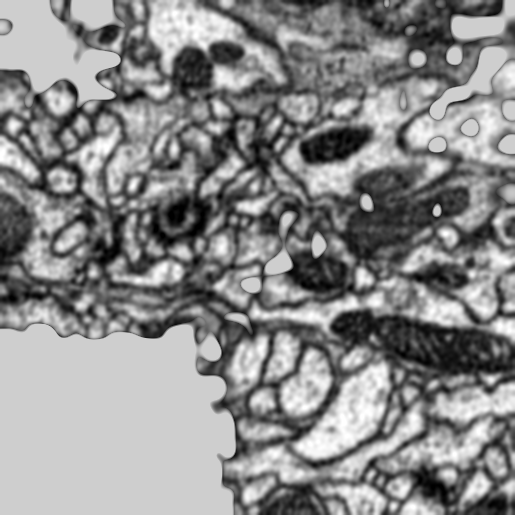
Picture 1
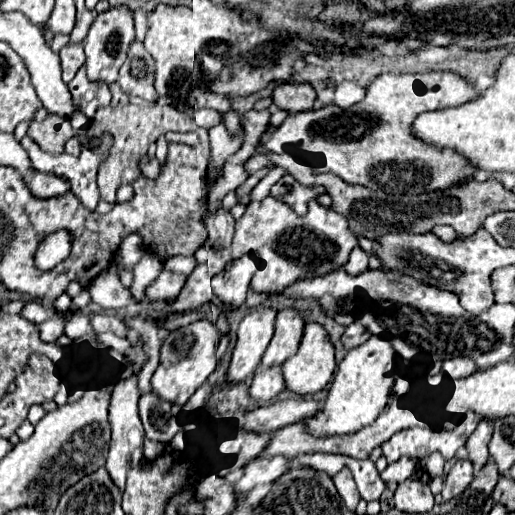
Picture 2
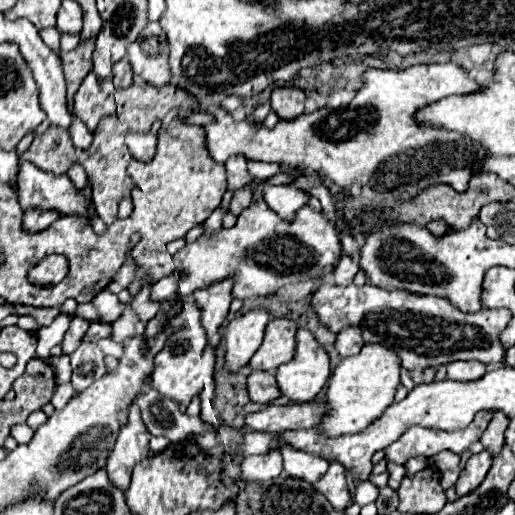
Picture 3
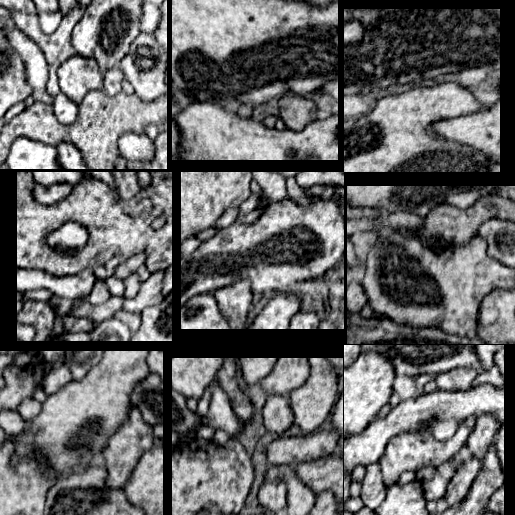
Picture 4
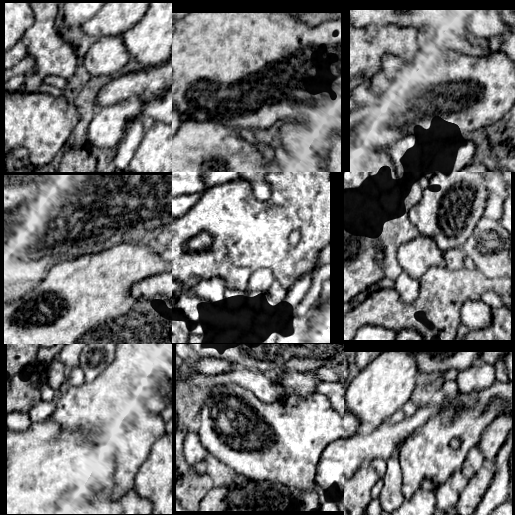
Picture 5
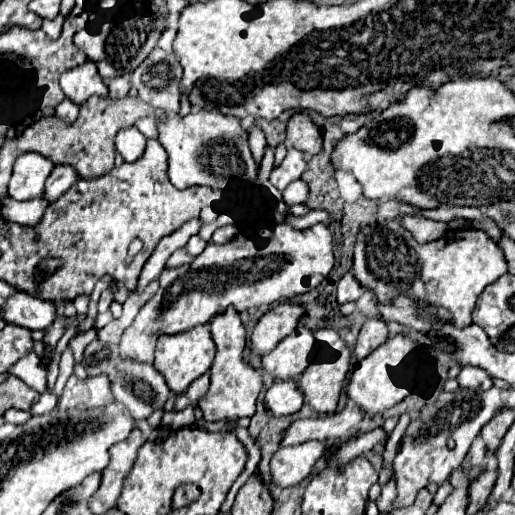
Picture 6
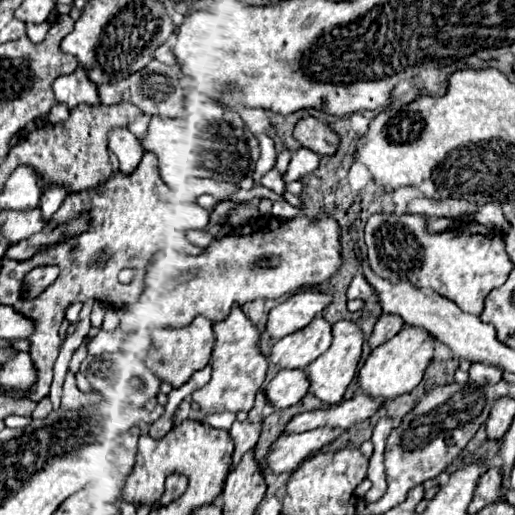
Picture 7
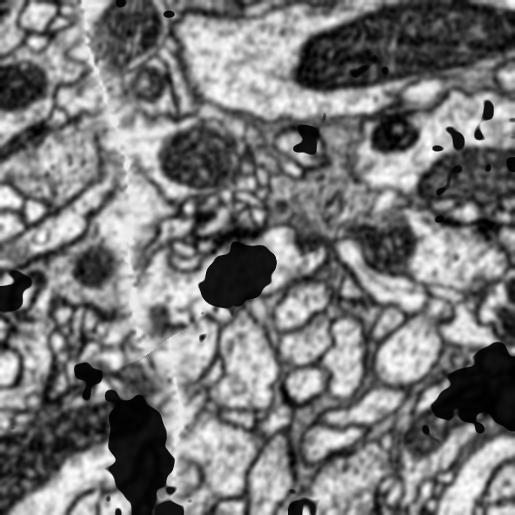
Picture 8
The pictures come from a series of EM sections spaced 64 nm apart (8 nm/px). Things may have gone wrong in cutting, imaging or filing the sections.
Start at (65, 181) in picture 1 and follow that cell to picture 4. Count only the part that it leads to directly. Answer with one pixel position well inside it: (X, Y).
(46, 196)

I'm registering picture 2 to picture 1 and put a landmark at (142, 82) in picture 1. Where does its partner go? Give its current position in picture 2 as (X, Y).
(137, 92)

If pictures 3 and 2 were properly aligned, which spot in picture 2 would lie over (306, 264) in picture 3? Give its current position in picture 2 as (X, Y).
(316, 252)

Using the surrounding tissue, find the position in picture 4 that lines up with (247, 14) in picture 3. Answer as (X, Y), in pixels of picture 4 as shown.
(250, 20)

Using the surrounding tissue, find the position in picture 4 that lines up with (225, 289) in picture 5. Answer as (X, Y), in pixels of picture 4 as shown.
(88, 286)

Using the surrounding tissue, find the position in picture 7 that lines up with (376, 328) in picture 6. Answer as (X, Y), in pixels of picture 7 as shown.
(388, 321)

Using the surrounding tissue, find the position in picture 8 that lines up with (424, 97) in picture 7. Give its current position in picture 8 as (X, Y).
(411, 106)

